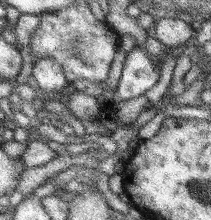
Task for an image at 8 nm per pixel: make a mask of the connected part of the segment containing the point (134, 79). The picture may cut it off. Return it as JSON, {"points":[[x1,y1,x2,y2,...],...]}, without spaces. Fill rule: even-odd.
{"points":[[134,47,128,53,117,82,116,100,128,101,138,98,158,82,160,73,156,70,148,55,138,47]]}

